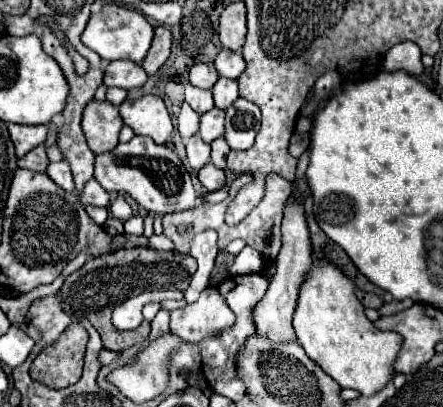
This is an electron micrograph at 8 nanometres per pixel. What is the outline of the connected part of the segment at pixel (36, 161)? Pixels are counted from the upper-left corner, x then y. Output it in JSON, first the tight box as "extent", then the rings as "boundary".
{"extent":[17,146,49,172],"boundary":[[[37,146],[25,158],[21,158],[17,166],[25,168],[25,170],[31,170],[31,172],[45,172],[47,164],[49,164],[49,160],[45,156],[45,146]]]}

